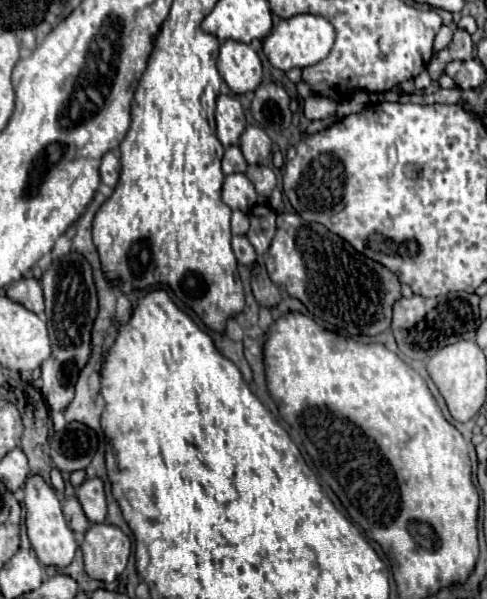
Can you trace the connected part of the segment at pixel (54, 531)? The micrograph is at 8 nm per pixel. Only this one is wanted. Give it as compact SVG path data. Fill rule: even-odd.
M30 477L26 481L26 487L24 487L24 503L26 503L26 527L28 527L28 537L30 537L30 543L32 543L32 549L38 557L38 561L44 565L44 567L66 567L70 565L70 561L74 559L74 553L78 549L78 543L74 539L74 533L72 529L66 525L64 517L62 517L62 507L60 507L60 501L56 497L56 491L44 483L42 477Z

